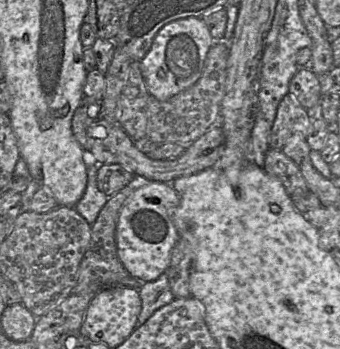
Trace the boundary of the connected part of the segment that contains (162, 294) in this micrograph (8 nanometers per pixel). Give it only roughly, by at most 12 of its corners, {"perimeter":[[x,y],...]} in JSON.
{"perimeter":[[165,273],[141,282],[135,329],[175,299]]}

